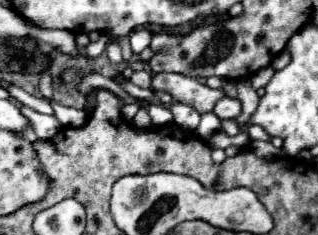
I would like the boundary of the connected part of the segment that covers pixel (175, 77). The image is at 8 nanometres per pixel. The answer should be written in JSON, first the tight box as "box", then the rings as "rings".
{"box":[150,72,224,114],"rings":[[[164,72],[152,76],[150,88],[154,92],[168,92],[176,102],[188,104],[196,108],[200,114],[212,112],[216,100],[224,96],[222,90],[212,90],[194,78],[182,74],[164,74]]]}

